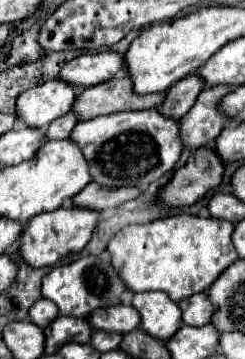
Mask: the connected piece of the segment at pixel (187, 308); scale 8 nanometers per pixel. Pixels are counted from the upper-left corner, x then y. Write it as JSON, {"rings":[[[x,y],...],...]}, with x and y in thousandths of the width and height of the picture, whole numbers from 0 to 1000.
{"rings":[[[800,816],[784,827],[759,827],[743,844],[727,844],[743,866],[743,900],[784,905],[784,911],[824,911],[857,894],[873,855],[849,838],[841,816]]]}

